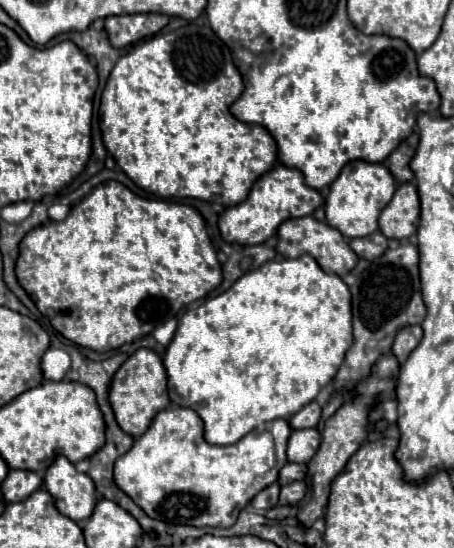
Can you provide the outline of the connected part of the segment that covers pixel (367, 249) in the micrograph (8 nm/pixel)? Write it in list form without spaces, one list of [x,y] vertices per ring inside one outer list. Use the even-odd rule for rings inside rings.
[[[375,232],[365,238],[353,238],[349,244],[351,250],[363,260],[375,260],[387,250],[387,238],[381,232]]]

